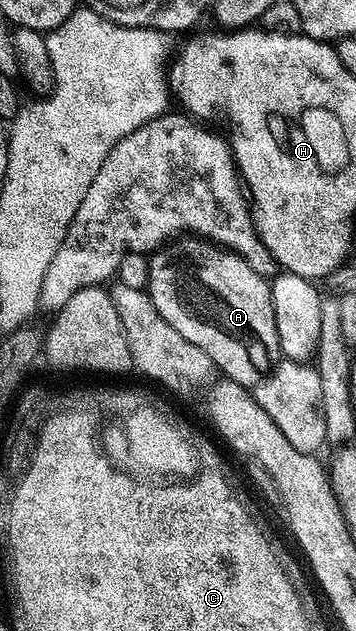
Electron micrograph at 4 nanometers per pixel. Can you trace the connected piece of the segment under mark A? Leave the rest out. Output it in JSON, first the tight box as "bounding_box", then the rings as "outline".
{"bounding_box":[149,238,282,390],"outline":[[[178,238],[157,249],[149,257],[150,300],[156,306],[160,318],[188,338],[192,346],[200,346],[208,354],[211,365],[222,371],[227,380],[236,382],[242,388],[253,390],[261,383],[263,375],[282,356],[280,338],[276,334],[276,310],[272,306],[271,281],[256,274],[244,258],[236,253],[212,244],[201,238]]]}

